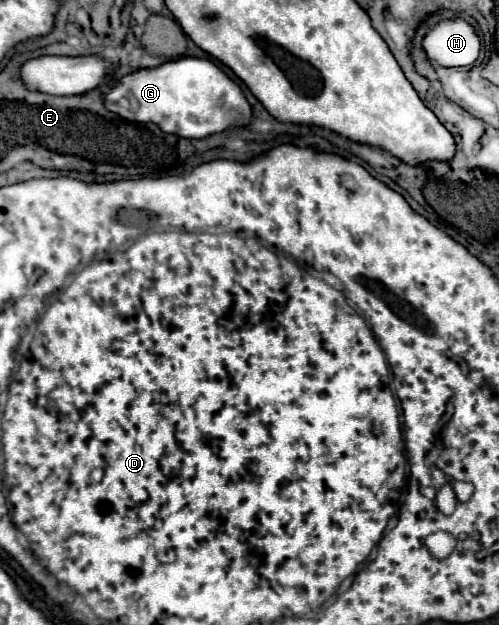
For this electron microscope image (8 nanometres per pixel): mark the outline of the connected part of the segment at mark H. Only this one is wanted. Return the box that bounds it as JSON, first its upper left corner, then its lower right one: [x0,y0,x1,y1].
[423,18,481,68]

